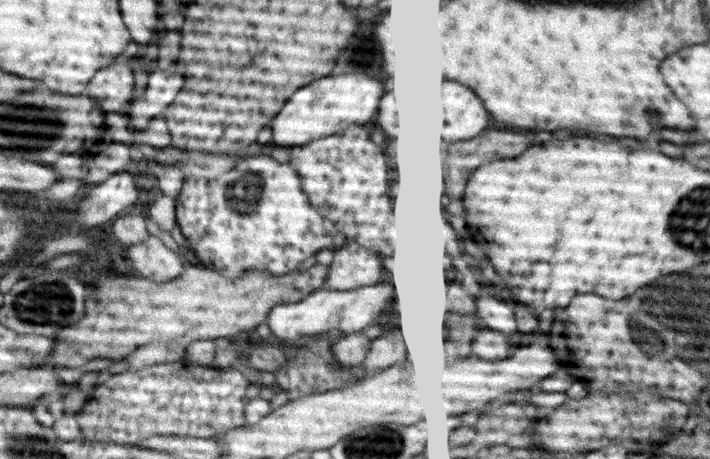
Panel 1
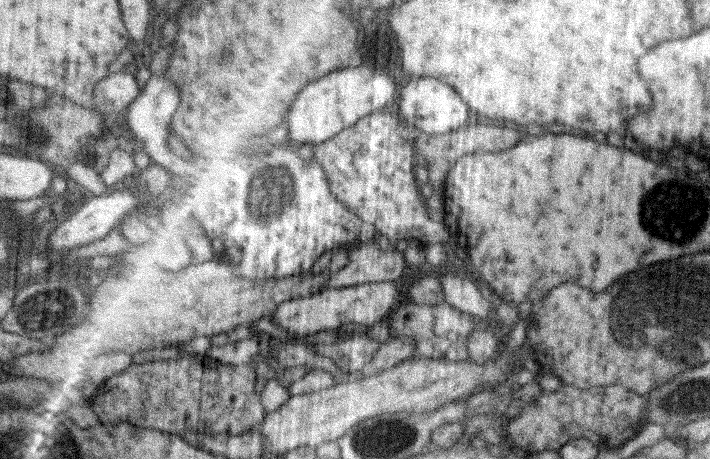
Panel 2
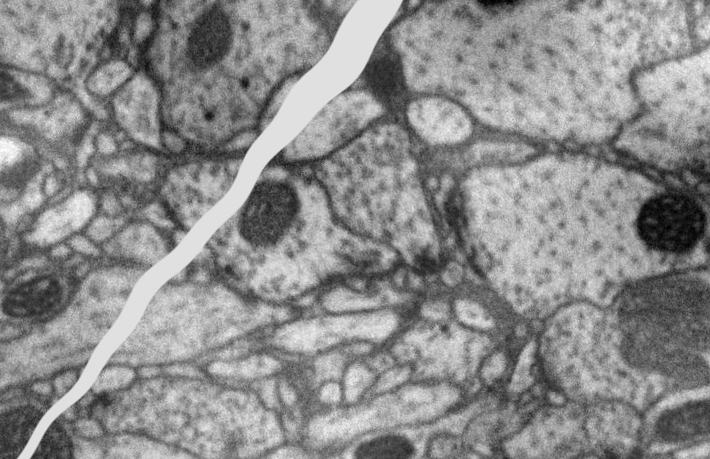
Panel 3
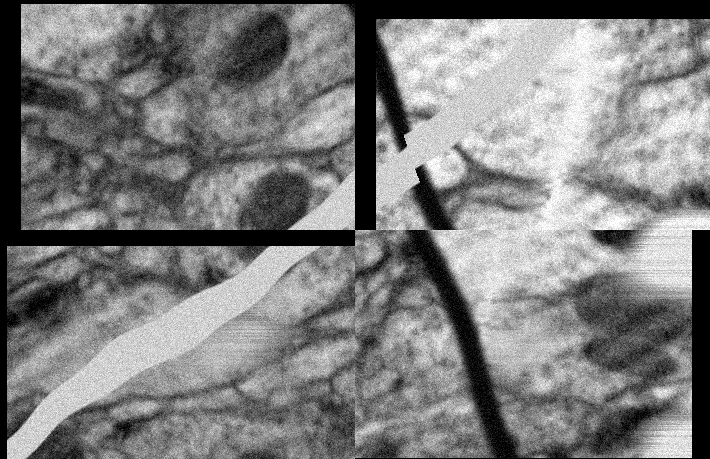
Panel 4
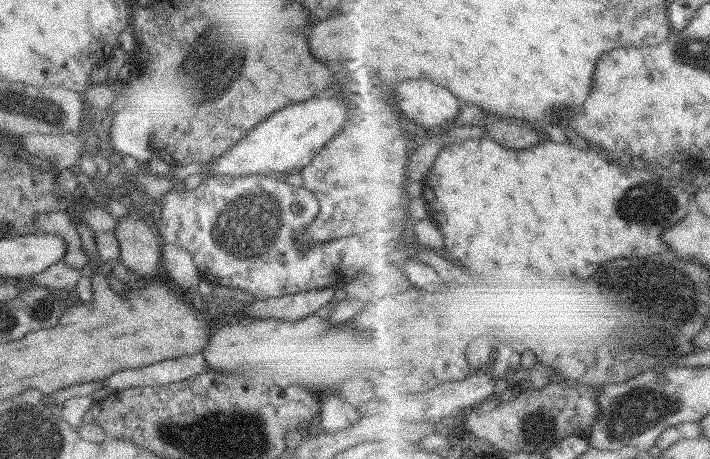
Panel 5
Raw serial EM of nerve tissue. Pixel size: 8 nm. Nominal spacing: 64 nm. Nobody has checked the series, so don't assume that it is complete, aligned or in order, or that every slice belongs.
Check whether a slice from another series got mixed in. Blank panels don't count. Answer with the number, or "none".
none

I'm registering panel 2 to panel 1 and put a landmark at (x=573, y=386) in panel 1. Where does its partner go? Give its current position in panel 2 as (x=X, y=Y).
(x=553, y=380)

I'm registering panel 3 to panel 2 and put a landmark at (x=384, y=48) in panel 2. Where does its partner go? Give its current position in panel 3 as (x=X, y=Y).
(x=393, y=65)

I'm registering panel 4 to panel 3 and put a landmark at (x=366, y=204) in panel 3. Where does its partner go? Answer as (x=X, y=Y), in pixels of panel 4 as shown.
(x=404, y=223)

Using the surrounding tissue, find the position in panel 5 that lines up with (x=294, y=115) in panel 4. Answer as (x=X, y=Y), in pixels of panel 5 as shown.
(x=263, y=129)

